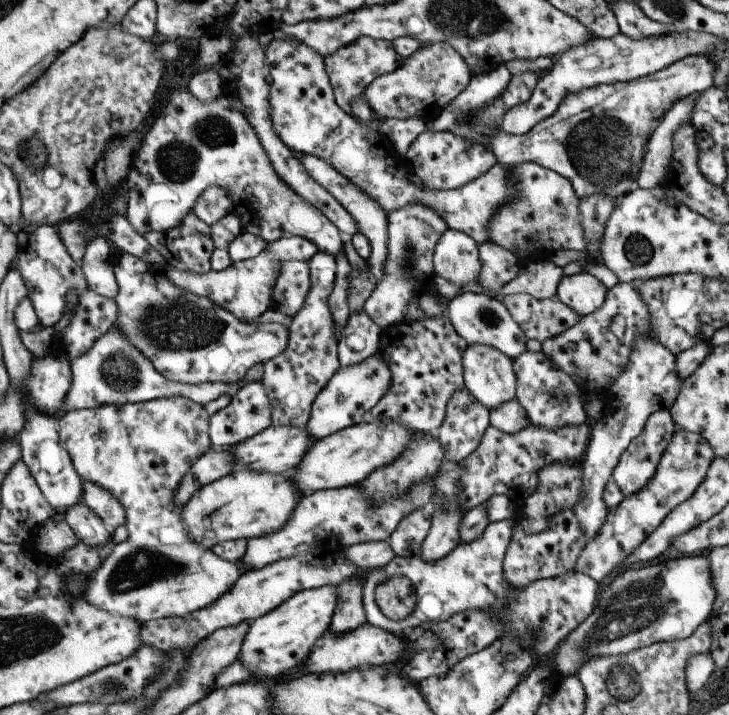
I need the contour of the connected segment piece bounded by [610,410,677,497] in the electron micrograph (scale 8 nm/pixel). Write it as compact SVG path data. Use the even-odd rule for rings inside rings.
M659 410L653 412L645 424L641 428L641 432L631 440L631 443L625 448L625 451L619 456L615 468L611 470L610 479L614 484L617 484L623 497L637 494L641 489L645 488L645 484L649 483L651 476L654 476L661 460L663 452L671 439L671 436L677 431L676 425L673 423L668 410Z

